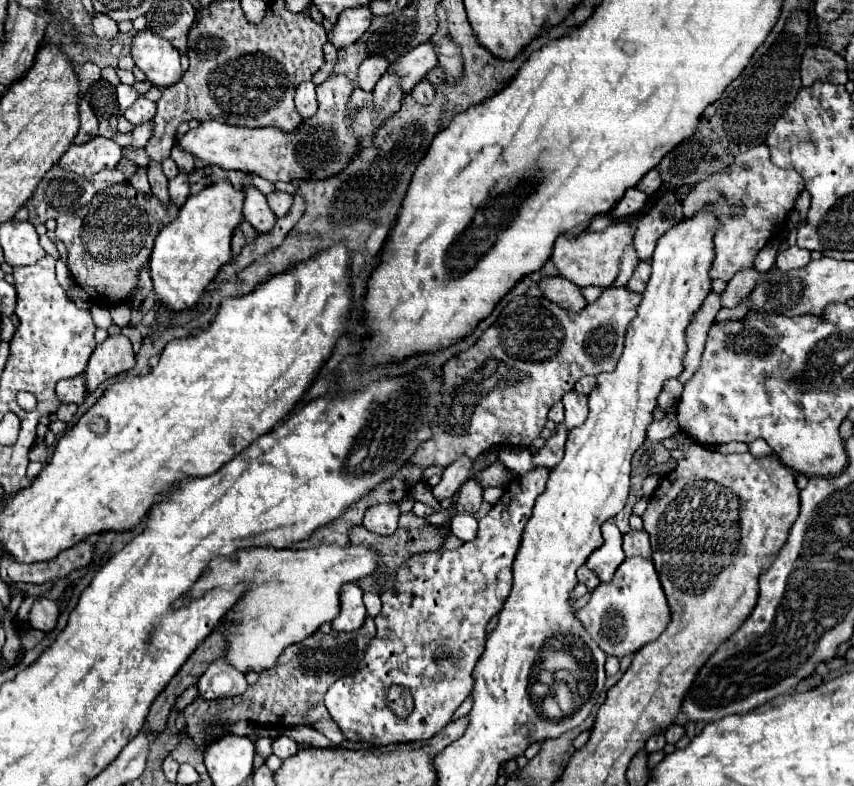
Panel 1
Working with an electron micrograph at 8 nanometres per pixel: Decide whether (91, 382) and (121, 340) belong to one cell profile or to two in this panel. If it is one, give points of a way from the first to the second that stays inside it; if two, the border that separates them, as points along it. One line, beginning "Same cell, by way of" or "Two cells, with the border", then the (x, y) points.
Same cell, by way of (107, 350)

